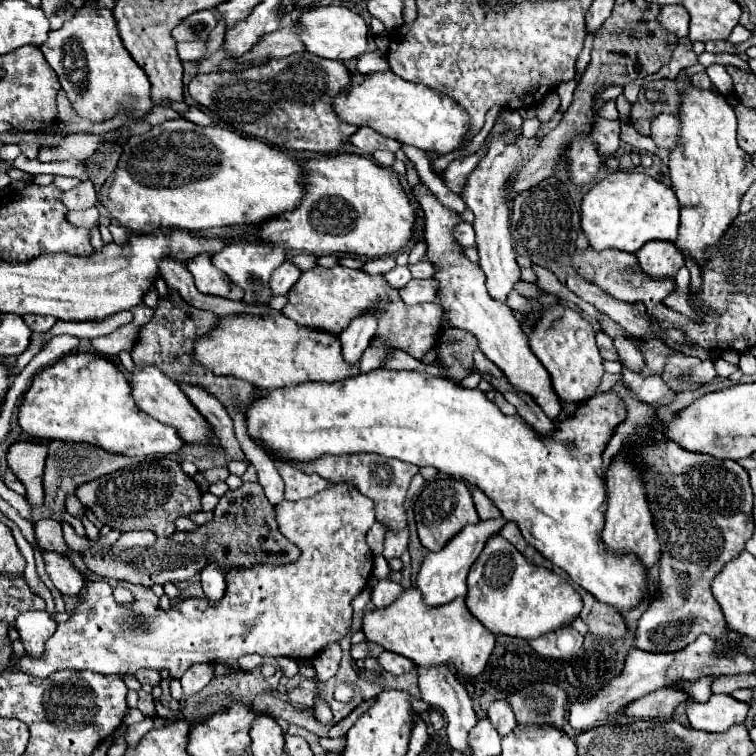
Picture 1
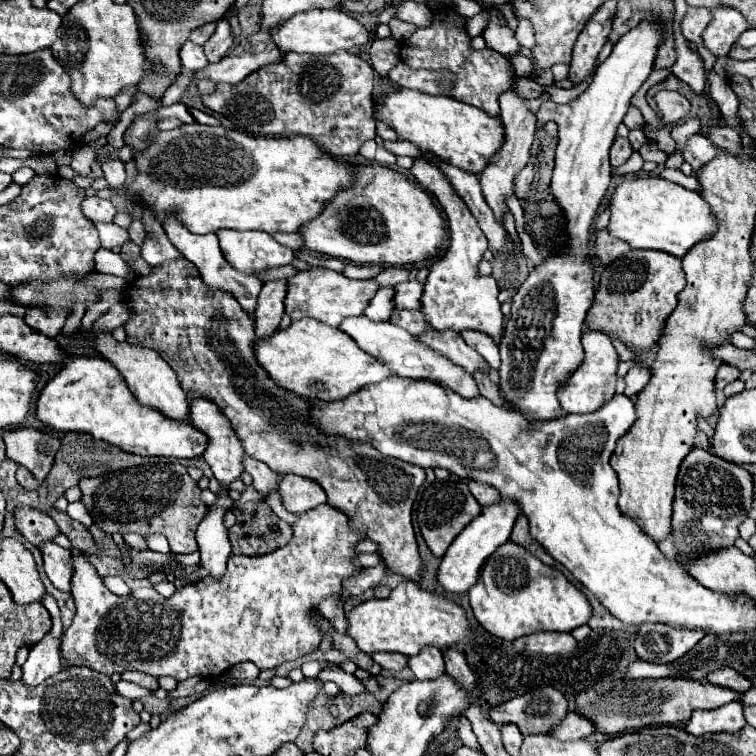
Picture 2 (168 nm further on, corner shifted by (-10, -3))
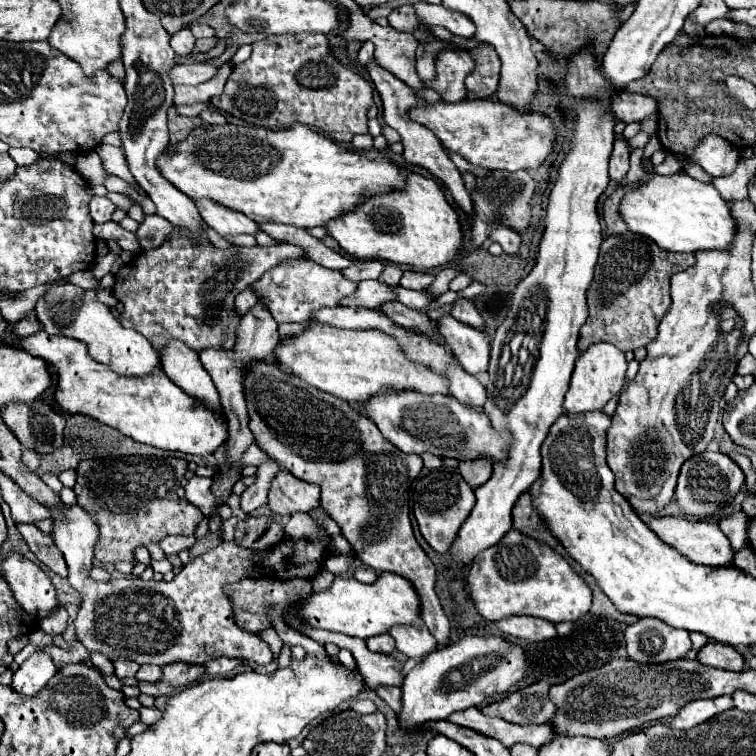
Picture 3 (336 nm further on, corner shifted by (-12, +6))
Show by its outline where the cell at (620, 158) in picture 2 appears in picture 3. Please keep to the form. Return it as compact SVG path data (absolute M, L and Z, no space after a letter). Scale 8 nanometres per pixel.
M616 139L612 155L610 155L610 179L612 181L622 183L622 179L626 177L626 173L630 169L628 157L630 157L630 149L626 147L626 143L622 139Z

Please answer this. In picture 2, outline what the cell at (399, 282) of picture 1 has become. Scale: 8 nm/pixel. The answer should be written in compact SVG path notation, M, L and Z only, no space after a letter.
M384 286L376 292L376 296L370 300L368 308L366 308L366 316L372 320L372 322L388 322L392 312L396 310L394 306L394 288L392 286Z

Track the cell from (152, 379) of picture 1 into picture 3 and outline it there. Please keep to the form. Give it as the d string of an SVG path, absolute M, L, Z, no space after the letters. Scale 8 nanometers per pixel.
M50 285L46 293L36 301L34 313L48 335L62 335L86 343L92 359L108 365L116 373L140 377L162 369L156 349L136 329L122 327L106 303L84 299L84 291L76 285Z

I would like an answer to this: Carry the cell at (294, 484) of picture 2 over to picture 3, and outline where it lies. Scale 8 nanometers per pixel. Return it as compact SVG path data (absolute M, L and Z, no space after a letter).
M280 469L278 473L276 473L276 477L272 479L272 485L270 485L270 489L268 489L268 507L270 507L270 511L274 513L274 515L292 515L292 513L296 513L296 511L302 511L302 513L308 513L308 511L312 511L314 507L318 507L318 503L320 503L320 487L316 487L316 485L312 485L312 483L304 483L304 481L300 481L300 479L296 479L290 471L286 471L286 469Z

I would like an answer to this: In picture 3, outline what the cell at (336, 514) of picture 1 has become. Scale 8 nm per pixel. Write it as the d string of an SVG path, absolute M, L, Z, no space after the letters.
M62 503L62 507L52 509L50 515L50 535L68 563L68 581L82 595L82 607L74 621L78 641L90 653L100 651L110 661L122 657L140 665L152 663L162 667L174 661L202 665L208 659L224 655L252 659L258 665L266 665L272 657L268 645L256 633L246 633L236 627L232 619L232 603L222 593L222 585L244 579L254 563L264 567L264 571L276 579L310 579L316 571L320 571L324 559L328 557L328 547L320 541L284 539L268 553L260 555L236 545L234 541L222 541L216 549L186 563L182 571L168 583L154 579L142 581L138 577L100 583L88 577L88 571L92 569L94 545L100 537L94 519L78 503Z

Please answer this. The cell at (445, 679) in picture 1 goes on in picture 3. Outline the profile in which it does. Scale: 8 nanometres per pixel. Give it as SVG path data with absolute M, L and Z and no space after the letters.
M416 619L410 625L394 625L388 633L394 637L396 649L406 657L422 659L436 649L436 639L428 627L424 627L422 619Z

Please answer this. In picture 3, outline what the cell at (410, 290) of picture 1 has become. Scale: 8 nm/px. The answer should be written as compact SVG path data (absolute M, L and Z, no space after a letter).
M360 281L356 291L352 295L344 297L344 301L340 301L340 305L376 309L386 301L394 301L392 289L394 289L392 285L384 285L380 281Z

